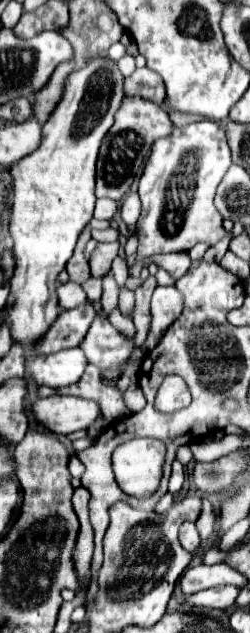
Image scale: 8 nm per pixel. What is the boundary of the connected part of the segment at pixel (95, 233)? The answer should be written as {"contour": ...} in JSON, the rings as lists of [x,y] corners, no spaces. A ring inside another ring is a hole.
{"contour":[[[112,227],[103,230],[91,229],[91,238],[97,242],[113,242],[118,238],[118,231]]]}

